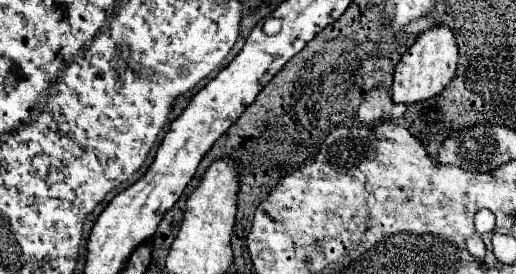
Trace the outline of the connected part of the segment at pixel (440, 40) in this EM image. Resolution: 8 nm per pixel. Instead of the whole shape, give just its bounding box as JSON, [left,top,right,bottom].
[391,25,459,105]

